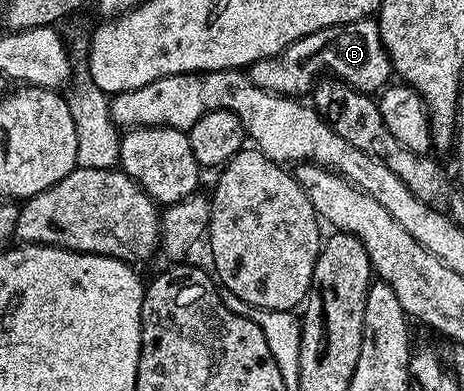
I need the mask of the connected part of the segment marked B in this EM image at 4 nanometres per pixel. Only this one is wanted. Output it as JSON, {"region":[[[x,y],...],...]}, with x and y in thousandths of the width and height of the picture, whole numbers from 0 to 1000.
{"region":[[[780,43],[776,54],[675,79],[597,141],[554,151],[537,169],[537,194],[547,217],[603,248],[638,253],[651,251],[651,238],[668,240],[698,192],[720,192],[763,228],[780,228],[795,240],[823,230],[845,205],[843,153],[825,118],[815,51]]]}

